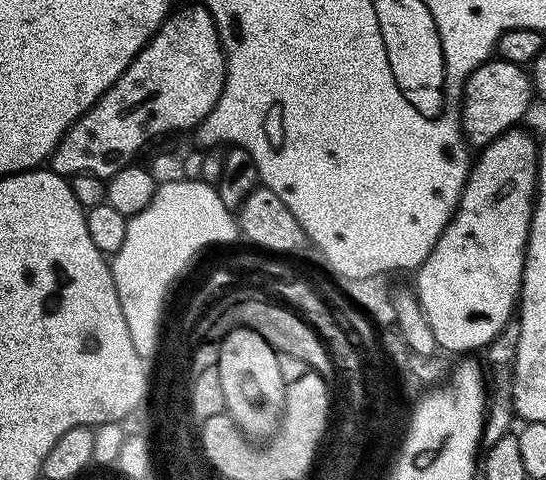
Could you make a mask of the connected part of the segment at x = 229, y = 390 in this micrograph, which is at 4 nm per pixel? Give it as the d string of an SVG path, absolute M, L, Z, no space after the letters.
M230 329L218 342L221 387L226 412L248 438L267 437L280 428L287 403L288 382L283 381L280 354L253 329Z

